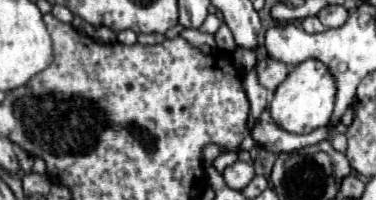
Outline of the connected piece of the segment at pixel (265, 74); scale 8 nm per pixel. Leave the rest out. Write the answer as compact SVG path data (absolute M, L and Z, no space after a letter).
M264 58L256 64L256 72L258 72L258 82L260 86L264 86L266 90L274 92L278 88L278 84L286 78L288 74L288 68L286 64L278 62L278 60L272 60L272 58Z

